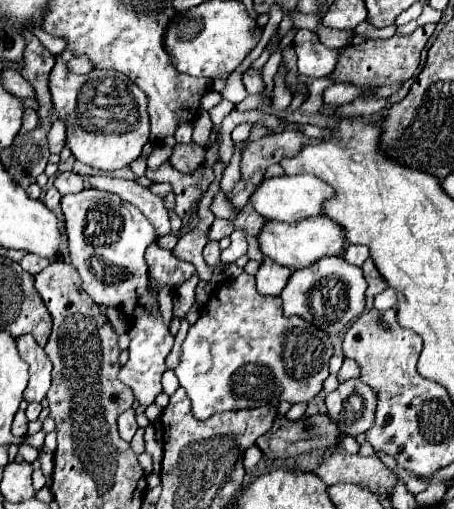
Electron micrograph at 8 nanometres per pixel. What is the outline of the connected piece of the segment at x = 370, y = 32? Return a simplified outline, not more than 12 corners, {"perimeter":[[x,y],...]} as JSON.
{"perimeter":[[369,22],[357,26],[363,38],[391,38],[395,26],[375,28]]}

